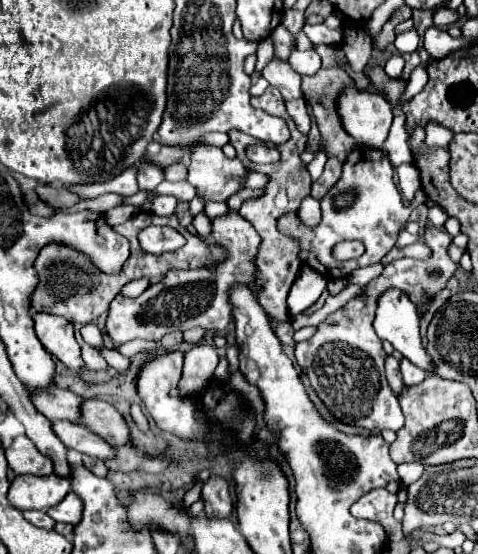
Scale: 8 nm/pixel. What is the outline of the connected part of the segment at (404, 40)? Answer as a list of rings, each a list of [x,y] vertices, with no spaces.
[[[412,28],[412,30],[408,30],[408,32],[396,36],[394,48],[396,48],[400,54],[410,54],[410,52],[414,52],[414,50],[418,48],[418,42],[420,42],[420,38],[418,38],[416,30]]]

